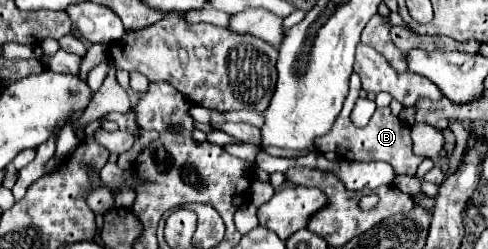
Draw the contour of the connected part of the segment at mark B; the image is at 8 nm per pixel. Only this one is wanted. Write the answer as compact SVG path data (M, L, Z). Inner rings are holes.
M353 72L353 74L351 74L351 88L349 88L349 94L347 94L347 98L345 98L343 110L341 110L341 114L337 116L337 120L335 120L331 132L327 132L323 138L315 138L315 148L317 148L319 152L335 152L335 154L339 154L341 158L357 160L357 162L383 160L383 162L391 164L397 174L411 174L411 176L413 176L423 158L419 158L419 156L413 154L413 150L411 150L411 146L413 146L413 142L411 142L411 130L409 130L409 126L407 126L405 122L401 122L397 116L393 116L389 106L377 108L368 126L365 128L355 128L355 126L351 124L349 114L351 114L359 98L359 90L361 90L361 80L359 80L359 76Z

